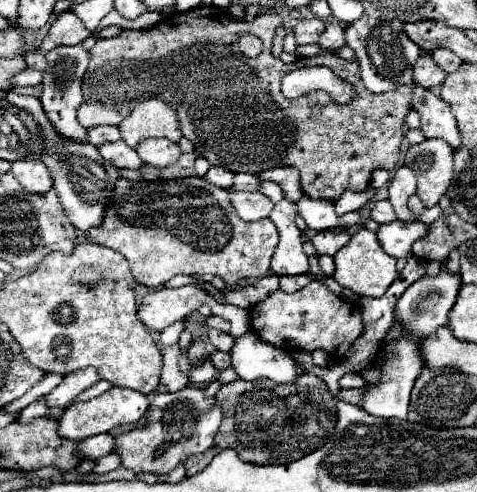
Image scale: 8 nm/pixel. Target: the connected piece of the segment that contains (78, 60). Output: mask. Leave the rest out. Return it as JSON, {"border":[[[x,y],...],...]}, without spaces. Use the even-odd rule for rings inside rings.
{"border":[[[79,44],[79,46],[57,46],[51,52],[47,52],[47,60],[49,60],[49,66],[43,72],[43,94],[41,94],[41,104],[45,108],[45,114],[55,124],[57,132],[63,138],[67,136],[73,140],[87,140],[87,130],[79,126],[75,112],[83,104],[81,80],[83,80],[87,66],[89,66],[91,54],[83,44]]]}

